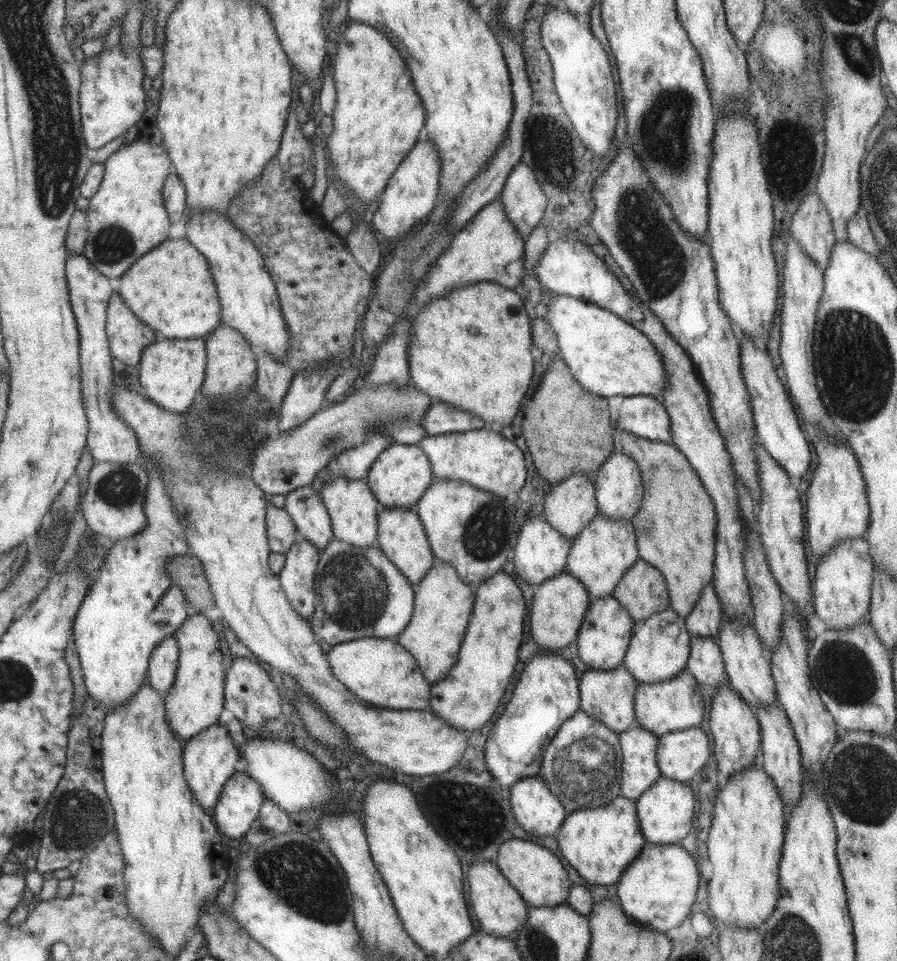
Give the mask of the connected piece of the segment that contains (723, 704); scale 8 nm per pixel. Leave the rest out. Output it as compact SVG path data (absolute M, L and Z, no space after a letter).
M728 683L720 684L712 691L709 706L709 730L713 736L713 756L716 770L728 779L734 772L753 763L755 750L760 745L761 735L756 715L750 706L738 696Z

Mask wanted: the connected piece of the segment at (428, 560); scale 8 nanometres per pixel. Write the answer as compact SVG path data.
M382 507L377 513L377 544L397 570L415 586L431 568L435 556L431 552L423 525L414 508Z

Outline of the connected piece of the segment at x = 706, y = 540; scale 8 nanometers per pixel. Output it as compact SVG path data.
M619 431L622 453L633 460L641 474L642 502L630 520L638 558L655 567L664 578L670 609L685 618L700 590L712 582L716 516L697 473L672 444Z

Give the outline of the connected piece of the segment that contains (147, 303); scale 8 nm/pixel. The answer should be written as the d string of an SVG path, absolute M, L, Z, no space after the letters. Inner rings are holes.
M185 238L162 240L151 251L140 256L114 283L131 312L142 323L150 326L157 337L204 338L220 322L220 302L207 259Z

